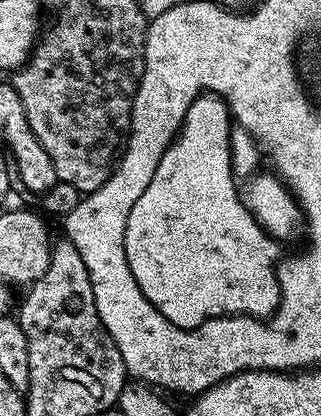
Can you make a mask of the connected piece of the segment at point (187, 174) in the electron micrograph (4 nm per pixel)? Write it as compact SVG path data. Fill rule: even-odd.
M203 93L190 106L180 132L162 156L154 172L154 180L146 184L146 192L138 196L126 220L124 247L126 264L142 288L142 296L183 330L192 330L211 318L227 318L229 314L247 314L249 318L271 318L280 306L280 285L276 268L277 243L256 223L242 204L232 177L230 136L234 119L223 98Z

